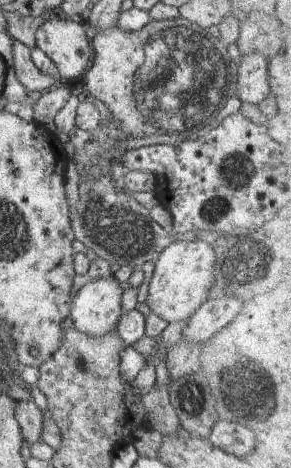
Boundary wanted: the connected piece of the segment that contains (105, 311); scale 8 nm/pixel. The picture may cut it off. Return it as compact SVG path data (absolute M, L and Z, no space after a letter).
M112 275L90 280L72 300L70 326L94 337L114 332L122 314L123 291Z

